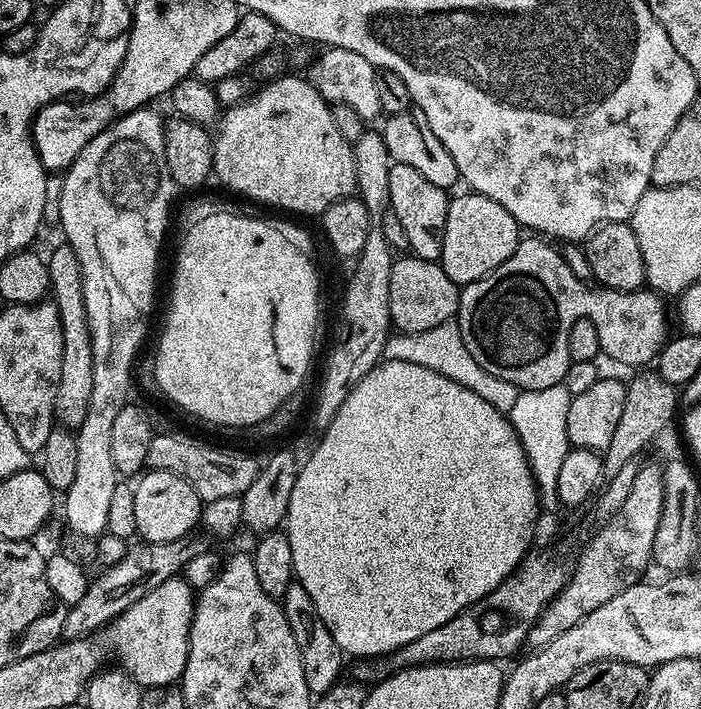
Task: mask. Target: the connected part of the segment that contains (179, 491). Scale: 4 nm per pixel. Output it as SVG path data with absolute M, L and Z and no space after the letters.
M166 470L145 471L135 481L133 494L136 536L141 541L149 544L174 542L174 538L189 535L200 524L202 511L200 496L194 490L194 486L190 486L190 482L186 482L178 474L170 474Z

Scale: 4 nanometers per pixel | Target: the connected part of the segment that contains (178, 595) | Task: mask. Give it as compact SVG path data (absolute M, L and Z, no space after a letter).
M173 578L152 588L134 606L103 629L104 644L112 648L115 663L141 689L175 685L184 674L188 657L190 626L196 609L194 590L183 578Z

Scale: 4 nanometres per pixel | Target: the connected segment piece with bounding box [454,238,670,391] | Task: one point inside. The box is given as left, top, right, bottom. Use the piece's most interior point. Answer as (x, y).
(513, 321)

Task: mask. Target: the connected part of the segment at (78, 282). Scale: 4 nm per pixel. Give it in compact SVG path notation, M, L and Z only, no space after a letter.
M60 242L52 253L47 253L46 259L52 283L50 296L62 322L62 374L58 374L54 420L57 425L75 430L82 426L82 418L86 418L86 406L90 406L90 390L94 386L94 346L84 301L82 266L78 254L74 254L67 242Z

